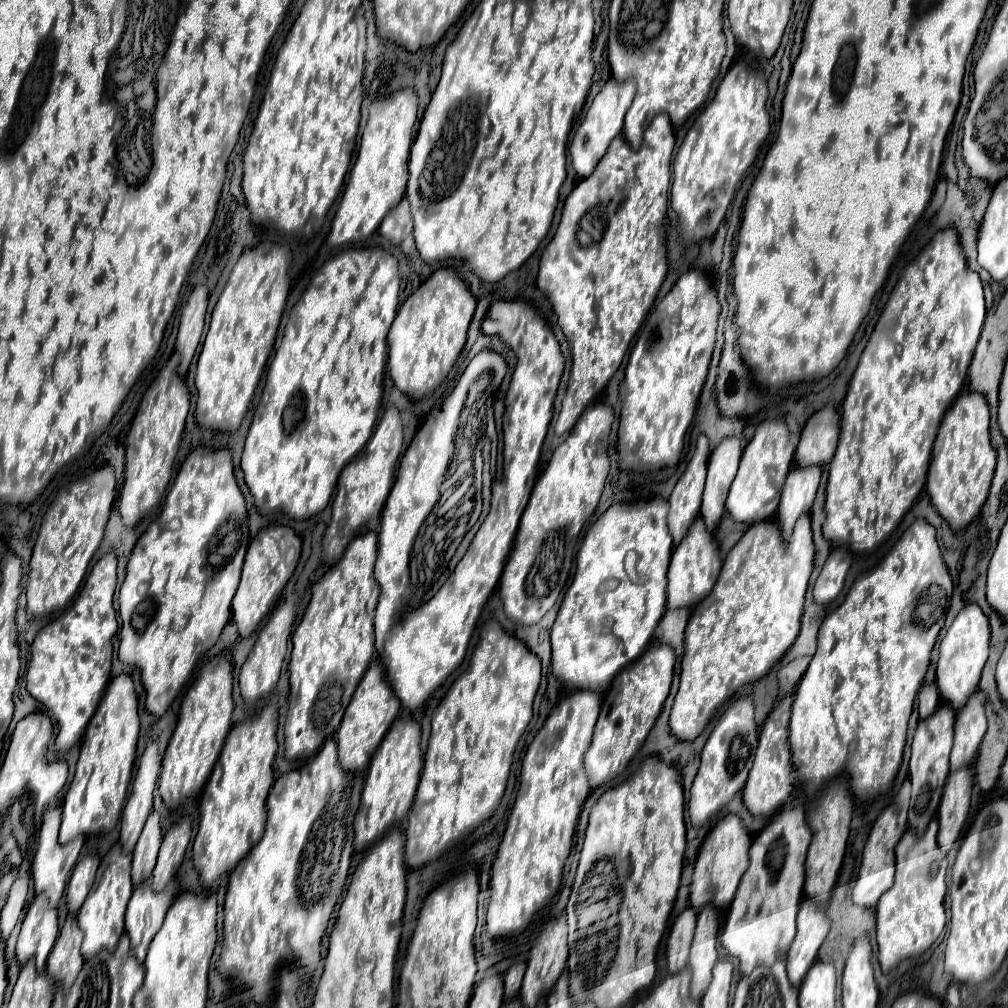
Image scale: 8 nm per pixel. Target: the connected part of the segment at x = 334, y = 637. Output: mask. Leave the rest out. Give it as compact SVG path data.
M368 531L350 541L342 559L312 585L308 609L292 635L290 707L286 717L286 759L312 755L332 735L374 653L374 609L380 587L372 577L378 535Z

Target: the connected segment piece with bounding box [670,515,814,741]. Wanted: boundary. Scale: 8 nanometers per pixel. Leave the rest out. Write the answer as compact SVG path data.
M802 515L788 541L780 535L776 521L762 521L752 525L736 547L726 555L720 577L712 593L694 607L686 625L686 653L682 659L680 689L670 713L670 729L682 741L694 741L716 709L742 685L762 679L790 649L800 631L804 611L804 595L812 573L814 543L810 531L810 515Z

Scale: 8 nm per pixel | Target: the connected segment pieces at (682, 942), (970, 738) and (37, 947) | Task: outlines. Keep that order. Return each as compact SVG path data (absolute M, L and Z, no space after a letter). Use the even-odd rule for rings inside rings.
M688 907L684 909L672 923L668 941L666 941L666 955L668 955L668 971L678 973L680 969L686 967L688 961L688 951L696 927L696 915L698 911Z
M976 691L970 695L970 701L966 701L966 705L956 713L950 771L970 765L976 759L980 741L986 733L984 705L986 705L986 695L982 691Z
M38 895L34 903L28 907L26 917L22 921L18 945L16 945L16 957L20 965L24 965L28 959L36 959L36 969L44 971L46 957L54 945L58 923L56 915L50 915L50 905L46 897Z

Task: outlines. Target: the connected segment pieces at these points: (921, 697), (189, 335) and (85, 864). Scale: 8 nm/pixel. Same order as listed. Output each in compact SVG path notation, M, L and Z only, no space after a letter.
M922 685L920 693L918 693L918 711L920 711L920 719L926 719L930 717L936 707L940 705L940 695L938 695L938 689L936 685Z
M198 285L192 289L188 303L180 317L178 337L176 337L176 353L180 353L180 367L178 373L184 377L188 371L188 365L198 349L202 329L204 329L204 315L208 307L208 289L204 285Z
M86 855L76 863L72 877L70 877L70 883L68 883L68 891L66 891L70 913L76 915L78 909L82 907L82 903L84 903L84 899L94 883L94 875L96 875L98 865L100 865L98 855Z

